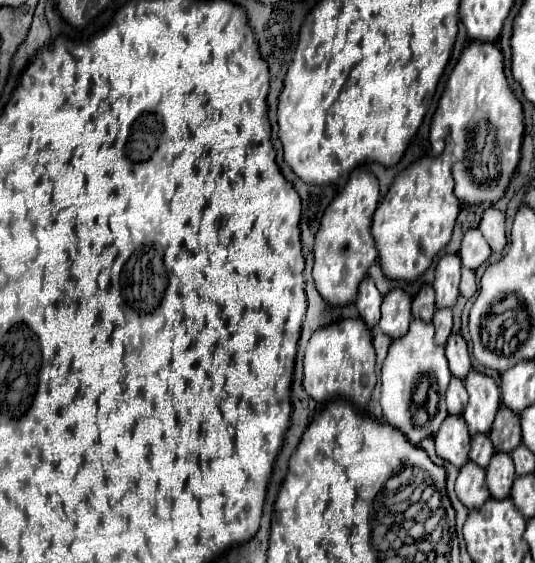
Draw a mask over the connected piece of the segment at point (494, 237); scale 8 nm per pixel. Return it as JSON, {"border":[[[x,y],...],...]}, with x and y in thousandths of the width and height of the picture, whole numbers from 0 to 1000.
{"border":[[[912,368],[901,382],[901,393],[893,400],[905,425],[916,432],[920,446],[938,446],[946,435],[946,414],[942,414],[942,378],[927,368]]]}

